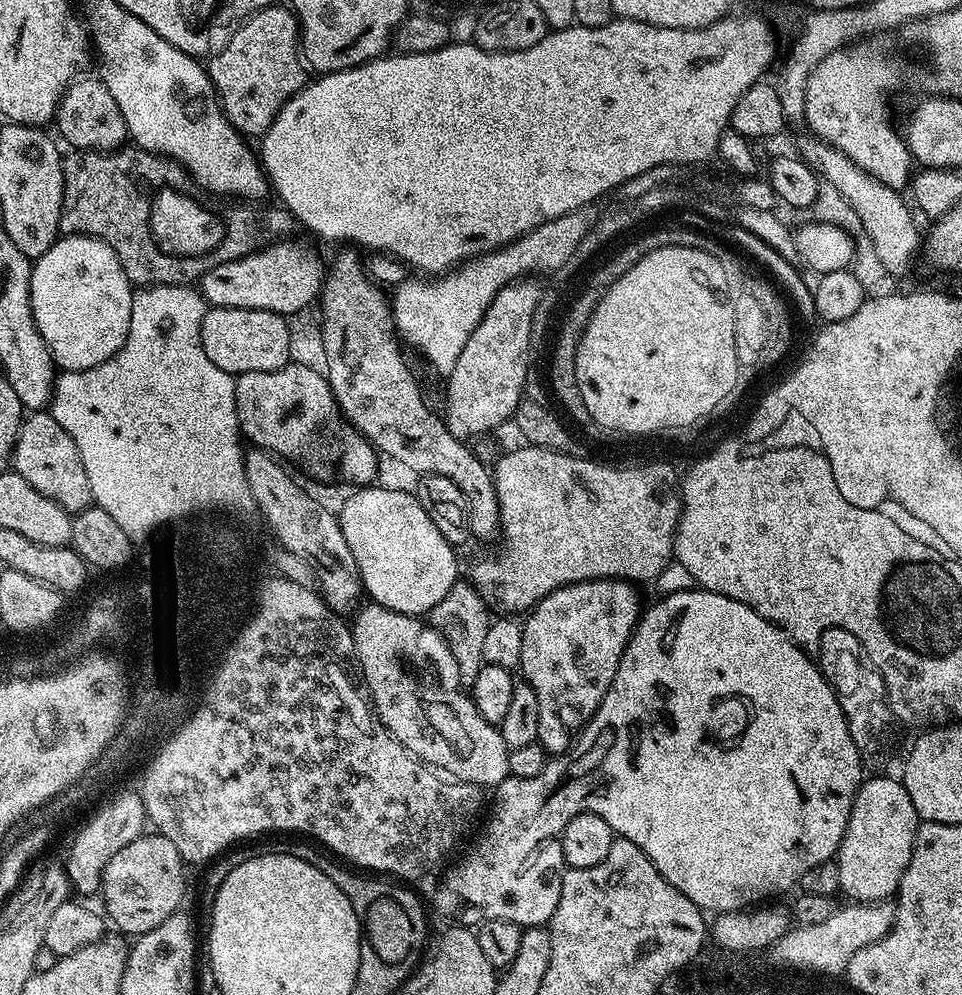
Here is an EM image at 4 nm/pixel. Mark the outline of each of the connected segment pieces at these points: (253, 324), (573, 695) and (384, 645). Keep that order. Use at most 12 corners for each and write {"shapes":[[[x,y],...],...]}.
{"shapes":[[[209,307],[202,350],[233,374],[285,368],[277,312]],[[583,580],[522,624],[538,742],[567,752],[642,615],[637,585]],[[423,619],[350,620],[379,723],[425,764],[499,786],[510,749],[428,661]]]}

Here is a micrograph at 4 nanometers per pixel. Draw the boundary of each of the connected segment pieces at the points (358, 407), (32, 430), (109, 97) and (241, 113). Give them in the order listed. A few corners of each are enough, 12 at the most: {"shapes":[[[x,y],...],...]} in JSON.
{"shapes":[[[355,251],[327,269],[323,367],[345,421],[450,478],[500,532],[489,465],[428,409],[389,293]],[[51,411],[25,415],[22,474],[70,514],[93,503],[74,438]],[[99,78],[73,80],[54,125],[72,150],[117,151],[126,118]],[[291,7],[253,12],[207,61],[226,118],[263,137],[306,83]]]}

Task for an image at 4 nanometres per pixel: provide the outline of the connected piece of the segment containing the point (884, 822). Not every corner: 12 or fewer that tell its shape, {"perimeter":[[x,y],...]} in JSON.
{"perimeter":[[865,779],[835,854],[840,892],[888,902],[918,817],[899,779]]}

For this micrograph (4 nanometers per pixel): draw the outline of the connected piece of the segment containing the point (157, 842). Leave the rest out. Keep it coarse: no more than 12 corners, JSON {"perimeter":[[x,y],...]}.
{"perimeter":[[145,834],[110,858],[103,911],[132,938],[183,905],[186,861]]}

